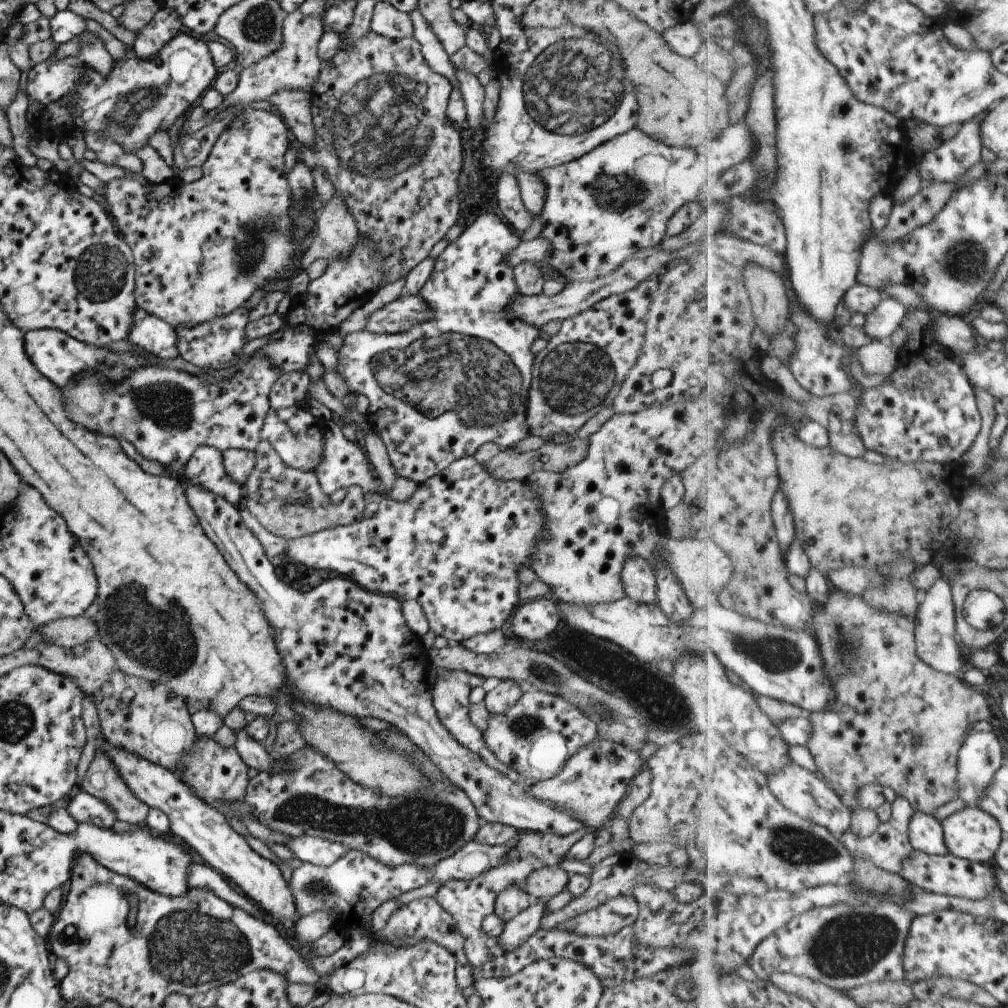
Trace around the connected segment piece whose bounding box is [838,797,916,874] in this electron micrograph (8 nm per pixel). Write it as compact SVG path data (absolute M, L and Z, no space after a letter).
M898 797L893 803L893 816L890 820L882 822L879 829L868 838L861 838L857 836L855 832L847 830L845 834L838 836L839 842L849 849L849 852L853 854L854 858L863 858L864 860L871 860L876 866L891 873L901 873L903 868L903 862L916 852L912 846L911 840L909 840L909 828L910 823L915 816L916 811L911 806L911 802L905 798Z

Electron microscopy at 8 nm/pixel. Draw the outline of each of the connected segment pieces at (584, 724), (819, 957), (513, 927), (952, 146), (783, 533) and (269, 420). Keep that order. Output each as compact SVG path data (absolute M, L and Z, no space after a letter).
M531 685L504 714L489 715L487 728L481 731L481 736L499 762L523 777L546 780L563 768L571 754L593 740L596 727L593 720L571 702Z
M855 901L855 904L837 904L829 908L817 908L795 916L770 939L765 938L755 951L748 966L763 982L778 973L804 975L813 981L826 983L835 989L849 990L869 983L882 981L905 981L904 951L906 941L915 921L916 914L909 912L895 902L885 902L879 906L867 906Z
M536 902L527 906L515 914L511 920L504 924L504 930L498 936L497 942L505 950L515 950L523 942L527 942L529 936L533 936L540 929L540 921L545 914L545 902Z
M989 111L981 112L974 120L964 123L958 133L942 143L937 150L926 152L919 161L918 171L923 183L957 182L977 162L982 162L983 142L981 124Z
M779 484L779 491L775 494L771 516L774 517L774 524L777 526L779 543L782 545L783 554L787 554L795 542L796 526L794 515L787 499L787 494L783 490L783 484Z
M296 404L279 410L268 409L263 418L259 438L261 441L269 442L269 446L285 467L301 472L313 472L313 468L323 458L322 427L322 423L318 423L305 408Z

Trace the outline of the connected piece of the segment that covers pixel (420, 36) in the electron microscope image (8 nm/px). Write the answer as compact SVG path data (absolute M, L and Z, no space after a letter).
M416 9L413 12L409 12L408 16L412 21L412 36L419 44L421 56L425 64L431 68L431 72L441 74L449 82L451 89L458 89L459 82L457 82L455 70L450 64L448 55L443 50L441 42L435 39L431 28L429 28L427 22L425 22Z

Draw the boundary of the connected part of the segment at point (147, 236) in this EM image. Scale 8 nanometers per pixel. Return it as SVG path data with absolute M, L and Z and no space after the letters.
M245 109L245 112L235 116L227 128L219 134L219 137L213 142L213 147L207 156L207 159L201 164L199 170L201 170L201 179L195 180L195 182L185 183L179 186L178 190L172 191L171 187L166 183L155 184L151 183L140 174L134 174L129 172L125 178L115 178L115 180L109 180L105 183L104 197L105 204L107 204L107 210L111 213L113 222L116 221L117 230L121 232L121 238L127 244L131 252L133 265L135 266L134 276L134 298L135 305L141 308L145 313L151 314L159 318L165 324L169 324L171 328L179 328L179 326L197 326L197 324L203 324L203 322L209 322L217 318L217 316L227 316L229 312L240 308L249 296L263 288L264 284L271 282L271 280L285 280L289 270L295 273L300 269L299 262L301 262L301 256L307 252L309 244L311 244L311 237L314 232L309 232L299 244L295 242L291 243L289 240L289 230L287 230L287 224L283 224L283 234L279 234L279 230L274 226L274 220L279 216L286 215L287 210L295 204L291 192L287 185L287 176L283 172L283 156L289 147L290 135L286 125L282 122L282 118L275 112L266 112L265 110L252 110Z

